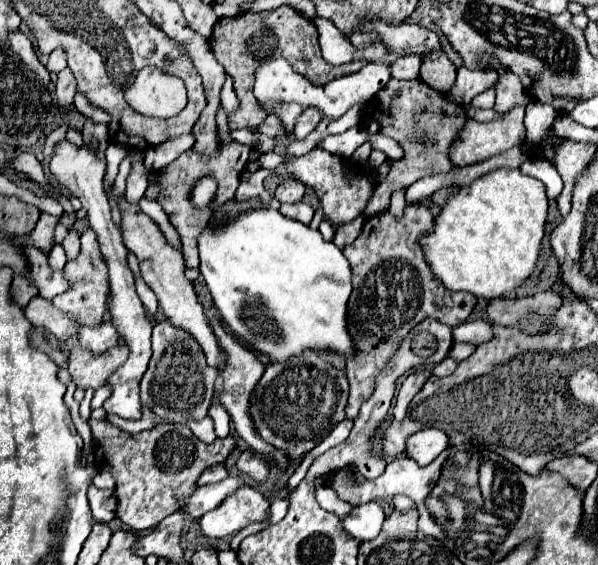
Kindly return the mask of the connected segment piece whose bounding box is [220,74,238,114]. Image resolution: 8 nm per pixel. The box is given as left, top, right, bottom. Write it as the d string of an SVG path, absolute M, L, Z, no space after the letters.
M226 74L226 82L222 86L222 92L220 92L220 100L222 100L222 106L226 110L226 114L230 114L238 102L236 102L236 94L234 94L234 88L232 88L232 78Z

